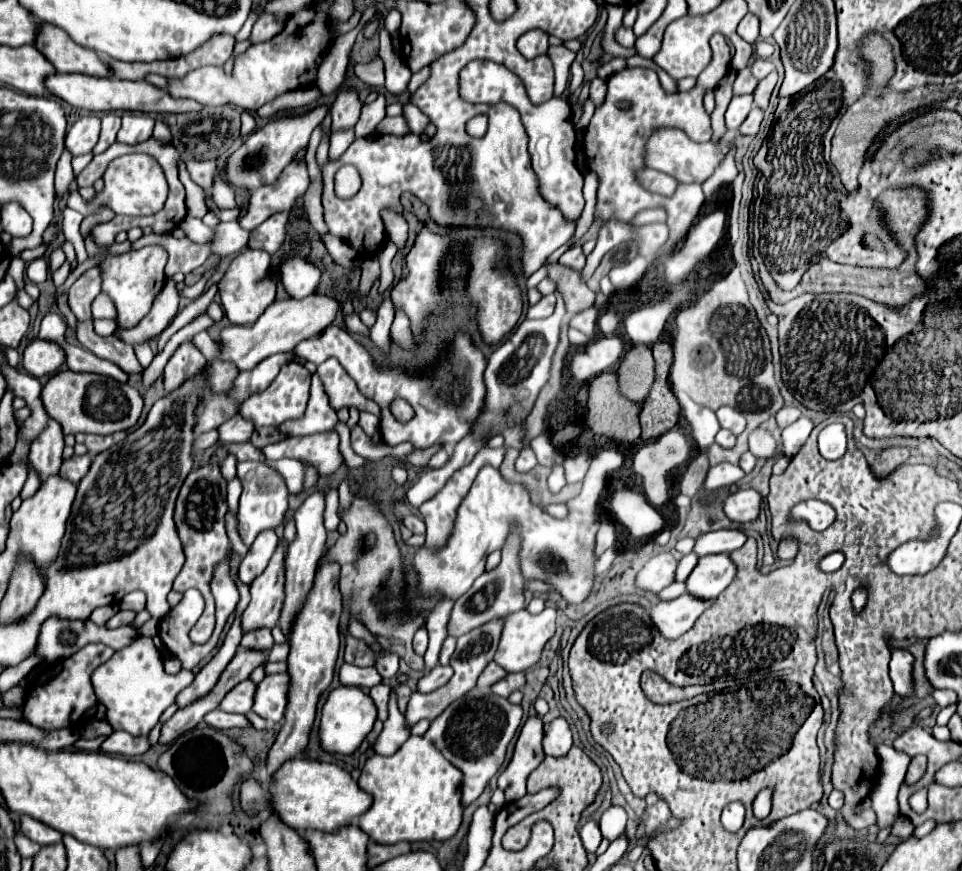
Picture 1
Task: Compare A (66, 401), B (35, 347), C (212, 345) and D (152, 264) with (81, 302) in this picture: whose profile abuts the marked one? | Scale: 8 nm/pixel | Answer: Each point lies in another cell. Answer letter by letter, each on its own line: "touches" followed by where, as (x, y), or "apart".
A: apart
B: apart
C: apart
D: touches (100, 277)

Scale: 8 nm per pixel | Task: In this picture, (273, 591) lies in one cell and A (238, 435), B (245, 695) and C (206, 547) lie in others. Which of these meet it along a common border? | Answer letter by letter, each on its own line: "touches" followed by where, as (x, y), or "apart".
A: apart
B: apart
C: apart

